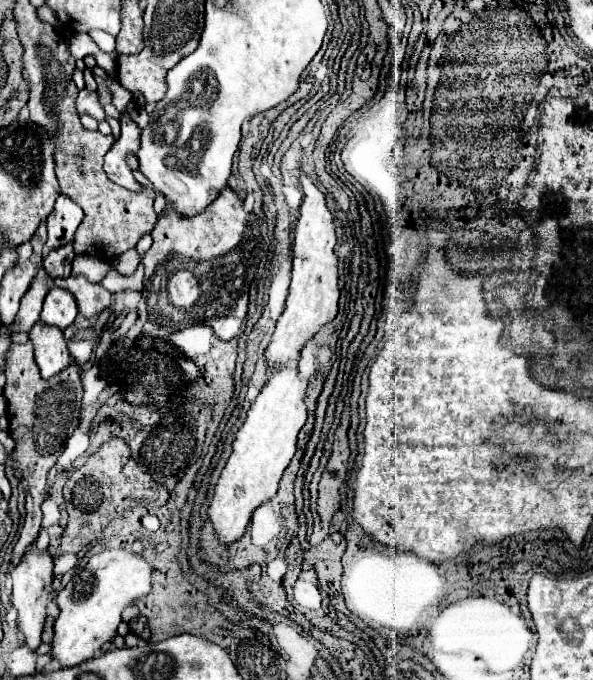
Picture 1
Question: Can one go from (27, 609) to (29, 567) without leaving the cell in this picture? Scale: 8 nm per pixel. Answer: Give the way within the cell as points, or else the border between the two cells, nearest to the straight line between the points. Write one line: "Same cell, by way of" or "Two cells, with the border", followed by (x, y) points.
Same cell, by way of (35, 588)

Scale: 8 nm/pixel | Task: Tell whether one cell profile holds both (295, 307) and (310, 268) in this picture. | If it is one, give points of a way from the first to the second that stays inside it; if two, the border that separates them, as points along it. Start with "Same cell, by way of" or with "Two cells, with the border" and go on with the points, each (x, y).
Same cell, by way of (300, 287)

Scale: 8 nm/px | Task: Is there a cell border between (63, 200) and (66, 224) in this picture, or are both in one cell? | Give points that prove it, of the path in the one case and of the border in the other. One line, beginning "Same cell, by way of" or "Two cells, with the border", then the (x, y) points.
Same cell, by way of (68, 222)

